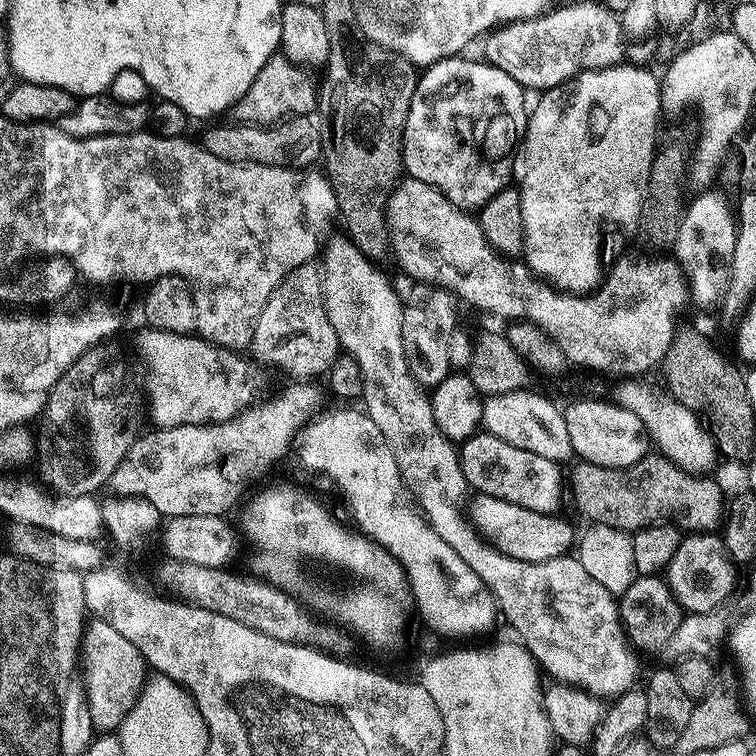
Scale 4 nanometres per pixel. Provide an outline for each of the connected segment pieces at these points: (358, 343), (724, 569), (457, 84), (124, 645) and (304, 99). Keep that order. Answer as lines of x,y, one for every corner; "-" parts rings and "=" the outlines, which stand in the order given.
333,235
322,252
326,314
330,318
330,326
334,326
334,334
338,334
341,349
352,356
362,370
363,407
374,422
374,426
382,430
382,438
386,438
398,462
404,486
417,509
428,521
434,534
438,534
438,538
442,538
442,542
446,542
446,546
477,575
492,597
502,620
521,636
519,639
522,641
522,647
537,665
541,664
552,675
553,681
580,687
597,698
605,698
604,696
615,698
623,695
635,683
633,680
636,676
636,660
632,657
633,649
626,643
617,601
604,588
596,587
596,583
582,570
579,559
561,558
537,564
522,562
518,558
510,558
499,552
476,531
476,525
472,523
466,511
466,497
470,489
460,469
457,449
453,441
447,440
442,430
438,430
434,422
434,410
429,393
414,379
406,362
406,350
402,346
404,305
401,297
399,295
396,297
388,285
387,278
375,269
377,267
373,261
367,260
347,235
339,235
=
685,535
678,550
674,550
668,559
666,587
685,613
713,612
733,595
732,576
728,573
728,566
730,567
729,561
715,535
=
463,55
445,56
419,73
414,98
404,127
404,171
415,182
434,186
454,206
479,210
494,194
509,187
512,164
508,155
517,151
528,126
529,109
524,108
526,89
510,78
506,70
484,63
483,59
463,60
=
93,619
86,628
86,639
82,644
83,651
88,651
86,668
88,674
83,677
88,689
88,705
93,729
100,732
111,732
119,729
121,722
136,707
150,672
146,667
143,654
127,638
122,638
118,630
106,620
=
289,56
270,57
266,66
258,70
258,78
250,82
250,90
234,106
235,119
241,124
271,126
293,116
312,116
318,108
318,84
308,72
311,71
305,65
294,63

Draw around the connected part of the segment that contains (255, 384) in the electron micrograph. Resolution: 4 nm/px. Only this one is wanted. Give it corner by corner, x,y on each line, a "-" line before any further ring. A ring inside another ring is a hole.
149,327
148,332
140,336
140,352
152,371
150,384
150,420
161,428
173,428
183,424
221,424
233,420
235,416
247,411
257,403
256,395
260,392
260,383
264,376
261,365
253,362
247,355
231,352
229,348
217,348
199,335
182,336
173,332
163,332

